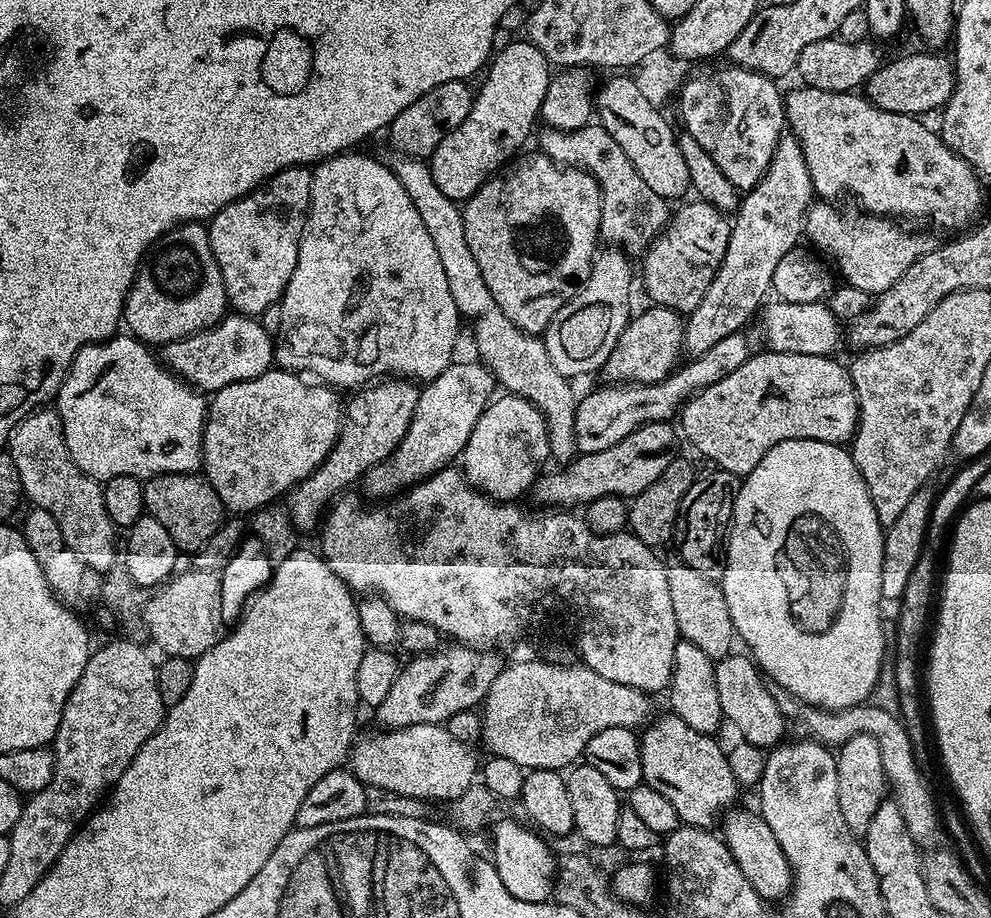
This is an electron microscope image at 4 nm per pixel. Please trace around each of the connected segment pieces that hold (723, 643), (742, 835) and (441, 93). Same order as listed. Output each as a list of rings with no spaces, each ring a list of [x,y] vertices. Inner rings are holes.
[[[679,562],[667,565],[666,582],[670,582],[670,602],[674,605],[674,622],[678,622],[681,637],[698,646],[698,650],[714,662],[729,655],[733,651],[732,640],[737,639],[737,634],[730,618],[730,606],[726,606],[723,587]]]
[[[732,810],[723,817],[724,832],[722,839],[724,845],[734,854],[734,862],[738,862],[738,870],[746,874],[746,882],[754,886],[754,890],[761,900],[771,902],[783,901],[792,890],[792,867],[782,854],[782,846],[778,846],[778,838],[774,838],[774,830],[770,830],[767,819],[756,812],[736,812]]]
[[[463,80],[442,82],[442,86],[434,86],[434,90],[422,94],[413,104],[406,106],[406,110],[399,112],[386,129],[386,135],[397,148],[395,151],[401,156],[431,157],[438,142],[442,142],[447,132],[457,128],[462,118],[470,114],[474,92],[468,86]]]

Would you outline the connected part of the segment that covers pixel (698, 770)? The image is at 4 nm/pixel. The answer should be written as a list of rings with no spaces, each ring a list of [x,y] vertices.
[[[671,714],[658,716],[639,733],[644,783],[658,790],[678,810],[681,825],[711,829],[712,823],[716,819],[717,823],[735,805],[732,803],[738,793],[727,751],[720,749],[715,735],[686,726],[682,718]]]

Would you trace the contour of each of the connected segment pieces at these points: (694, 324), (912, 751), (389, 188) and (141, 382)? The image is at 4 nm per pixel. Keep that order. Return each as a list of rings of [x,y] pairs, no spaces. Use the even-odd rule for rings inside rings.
[[[785,134],[781,136],[774,150],[774,158],[766,174],[754,187],[743,193],[740,207],[736,209],[731,221],[732,233],[726,246],[726,254],[710,282],[710,290],[706,290],[706,294],[702,294],[702,302],[698,302],[698,306],[694,306],[694,310],[687,313],[684,320],[684,352],[689,357],[706,354],[710,346],[722,342],[722,338],[730,334],[741,331],[745,327],[743,324],[761,311],[762,305],[769,299],[767,296],[773,291],[772,279],[778,262],[782,261],[788,251],[801,243],[799,240],[804,236],[804,220],[808,217],[808,209],[813,203],[812,179],[806,166],[806,158],[802,154],[802,146],[796,141],[795,136]]]
[[[768,680],[767,685],[770,690],[770,698],[774,698],[774,702],[778,702],[778,710],[782,710],[785,721],[791,727],[793,724],[794,727],[801,728],[804,731],[801,733],[816,744],[836,746],[843,741],[854,738],[858,734],[870,734],[874,737],[878,742],[878,750],[882,750],[882,766],[888,779],[891,799],[895,800],[896,805],[902,810],[902,818],[906,818],[906,826],[910,830],[910,834],[916,839],[917,845],[923,846],[925,849],[932,850],[937,847],[936,835],[942,832],[942,820],[938,815],[938,808],[936,812],[936,800],[932,797],[932,788],[928,785],[928,780],[924,777],[923,770],[920,769],[923,767],[916,759],[916,748],[910,742],[910,734],[907,728],[904,727],[903,719],[893,709],[879,708],[875,702],[865,702],[856,704],[853,708],[843,708],[840,712],[828,712],[824,708],[819,708],[813,704],[804,704],[797,696],[792,696],[790,690],[778,686],[778,682]]]
[[[349,150],[341,155],[332,156],[329,160],[321,160],[311,169],[312,189],[310,190],[310,206],[308,221],[300,239],[298,262],[294,266],[294,274],[290,274],[290,282],[278,305],[280,311],[280,337],[274,340],[274,364],[277,369],[297,374],[313,372],[317,381],[337,390],[356,390],[377,378],[407,378],[413,382],[427,382],[438,378],[442,370],[453,363],[452,351],[456,348],[456,331],[462,324],[460,312],[454,306],[454,294],[450,294],[450,282],[446,282],[446,270],[442,270],[442,258],[438,258],[438,250],[434,250],[434,241],[430,239],[430,230],[422,222],[422,214],[410,202],[410,194],[398,182],[395,172],[387,163],[375,160],[372,156],[359,156],[359,151]]]
[[[117,334],[110,337],[109,340],[102,340],[98,344],[86,344],[80,348],[76,357],[72,359],[72,364],[68,368],[62,386],[56,391],[54,407],[56,413],[60,415],[66,450],[70,454],[70,458],[74,458],[78,470],[82,470],[97,482],[118,478],[119,476],[147,478],[161,476],[162,474],[174,474],[175,472],[195,473],[201,467],[204,458],[204,420],[208,417],[208,405],[205,397],[191,384],[184,383],[175,372],[169,372],[158,359],[157,353],[144,341],[137,340],[131,334]]]

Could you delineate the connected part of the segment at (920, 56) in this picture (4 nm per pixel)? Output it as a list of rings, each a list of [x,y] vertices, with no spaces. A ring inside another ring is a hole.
[[[932,50],[924,52],[912,52],[909,56],[900,56],[897,60],[881,63],[880,68],[868,80],[866,85],[866,95],[868,101],[882,110],[890,110],[894,114],[906,114],[907,116],[923,117],[923,112],[932,112],[943,109],[944,104],[950,98],[956,86],[956,70],[951,59],[948,60],[944,54],[937,54]]]

